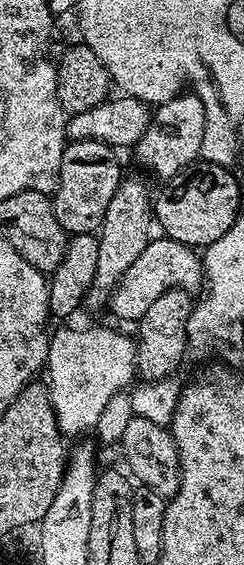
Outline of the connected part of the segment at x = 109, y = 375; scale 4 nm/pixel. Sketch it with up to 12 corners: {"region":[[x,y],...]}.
{"region":[[61,327],[44,370],[58,428],[81,437],[138,374],[132,334]]}

